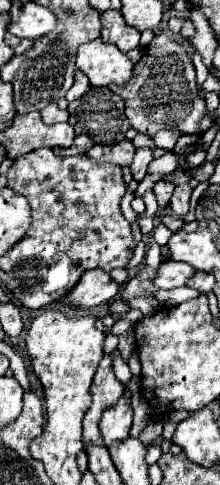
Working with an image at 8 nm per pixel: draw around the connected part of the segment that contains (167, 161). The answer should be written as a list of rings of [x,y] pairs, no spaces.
[[[167,152],[165,156],[153,160],[153,162],[148,165],[145,180],[143,180],[143,182],[139,184],[139,188],[137,188],[137,196],[143,196],[145,190],[153,188],[153,184],[155,184],[157,180],[161,180],[164,176],[173,173],[173,170],[176,170],[179,166],[178,159],[179,156],[175,154],[175,152]]]

